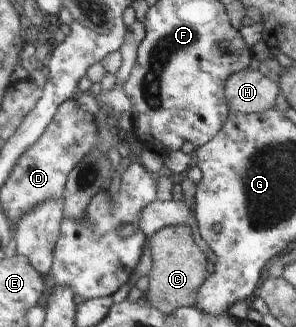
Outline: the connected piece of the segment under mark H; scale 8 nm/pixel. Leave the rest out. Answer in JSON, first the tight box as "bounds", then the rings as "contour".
{"bounds":[225,70,278,114],"contour":[[[242,70],[227,79],[225,99],[229,111],[251,114],[274,108],[278,83],[270,81],[258,70]]]}

